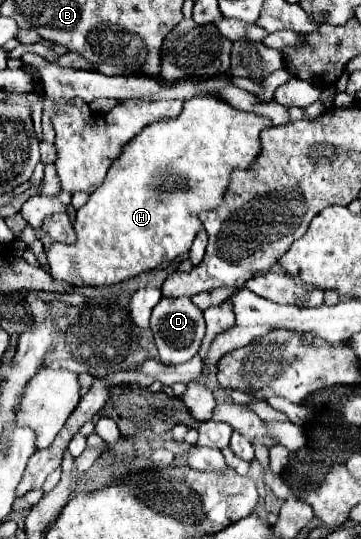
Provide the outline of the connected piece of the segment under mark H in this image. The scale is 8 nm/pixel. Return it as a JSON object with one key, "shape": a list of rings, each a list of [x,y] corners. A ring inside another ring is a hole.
{"shape":[[[197,95],[183,103],[183,111],[177,119],[165,119],[145,127],[123,147],[119,159],[111,163],[103,185],[91,193],[89,201],[77,210],[73,225],[77,241],[71,245],[51,245],[47,253],[51,275],[77,287],[111,285],[131,279],[143,271],[151,271],[157,265],[187,253],[195,235],[203,229],[199,213],[207,211],[207,207],[209,211],[219,207],[229,187],[231,173],[255,163],[261,153],[259,133],[271,125],[271,119],[239,111],[215,95]]]}

